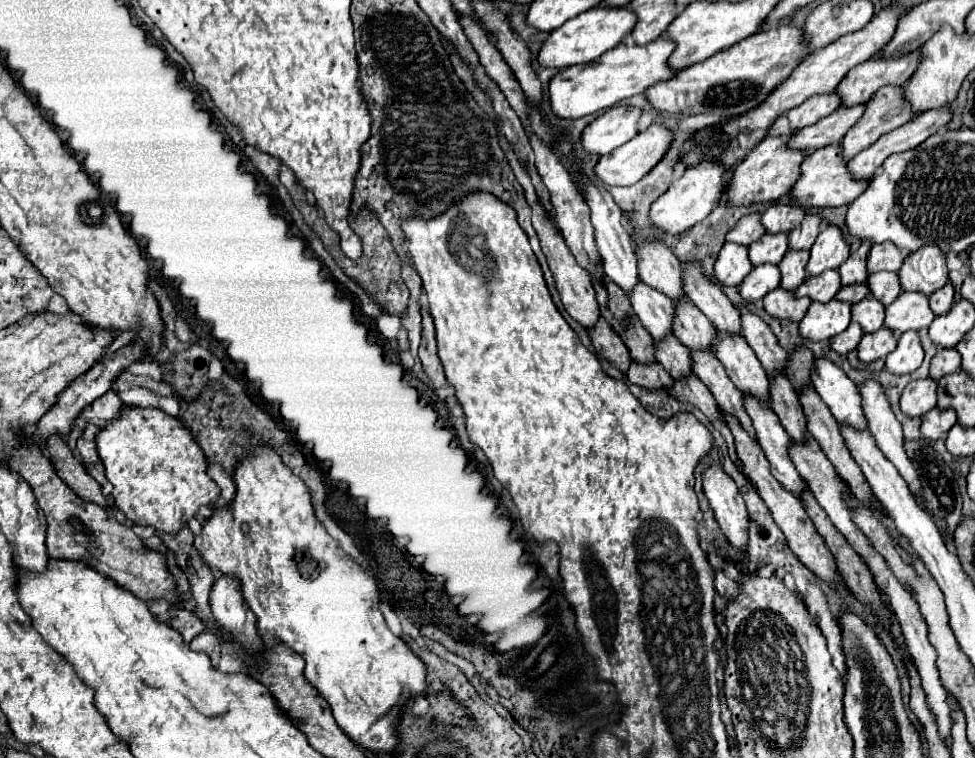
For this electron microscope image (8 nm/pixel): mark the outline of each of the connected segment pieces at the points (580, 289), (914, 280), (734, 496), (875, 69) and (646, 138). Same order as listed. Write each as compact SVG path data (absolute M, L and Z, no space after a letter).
M500 133L500 141L502 141L502 149L504 149L504 153L506 153L508 161L510 161L510 167L512 167L512 171L514 171L518 183L524 187L528 205L532 207L532 225L534 225L534 229L536 229L536 233L538 233L538 237L540 237L542 251L544 251L546 259L548 259L548 265L550 265L552 275L554 275L554 279L556 279L556 289L558 289L558 293L560 293L560 299L562 299L562 303L564 303L564 307L566 307L566 311L570 313L572 319L576 319L582 327L592 329L592 327L596 325L596 321L600 319L600 307L598 307L598 299L596 299L594 285L592 285L588 273L582 271L580 265L576 263L574 255L570 253L570 249L568 249L566 243L562 241L562 235L558 233L558 229L554 229L554 225L546 219L546 211L538 205L538 199L536 199L536 193L534 193L534 187L532 187L532 183L530 183L530 175L528 175L526 167L516 159L516 155L512 153L512 149L510 149L510 145L506 143L506 139L502 137L502 133Z
M926 245L904 259L898 279L902 291L932 295L948 283L946 255L936 245Z
M708 467L704 471L704 493L728 543L738 551L746 551L750 517L736 483L720 467Z
M910 53L898 61L872 57L848 71L848 75L838 83L836 95L840 97L842 107L864 105L878 87L904 85L910 79L910 73L914 73L914 65L918 65L918 53Z
M654 123L646 131L638 133L634 139L624 143L622 147L614 149L610 155L602 155L594 167L594 177L604 185L632 185L640 181L662 159L662 153L668 149L670 139L672 139L670 129Z

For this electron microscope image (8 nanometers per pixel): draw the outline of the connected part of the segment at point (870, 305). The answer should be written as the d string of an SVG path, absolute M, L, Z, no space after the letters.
M866 297L860 303L854 303L852 323L858 323L864 333L874 333L884 325L884 305L874 297Z

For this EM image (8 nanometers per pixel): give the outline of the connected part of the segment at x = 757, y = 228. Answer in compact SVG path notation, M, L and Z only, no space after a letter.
M750 215L750 217L744 217L740 223L736 223L736 227L726 235L726 241L750 247L762 235L764 235L764 229L760 223L760 215Z

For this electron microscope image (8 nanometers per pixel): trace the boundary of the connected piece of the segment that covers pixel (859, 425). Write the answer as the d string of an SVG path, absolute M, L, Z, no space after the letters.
M816 359L812 387L840 425L852 427L856 431L868 429L868 421L862 409L862 395L842 369L826 359Z

